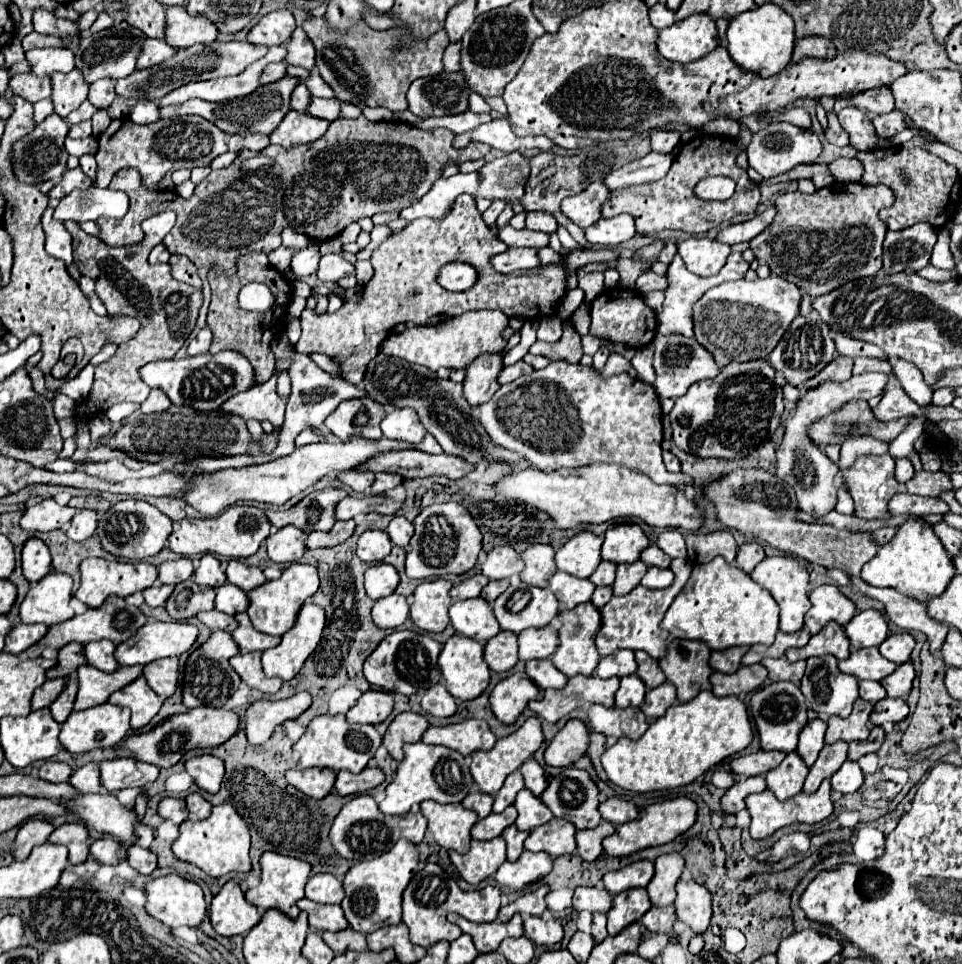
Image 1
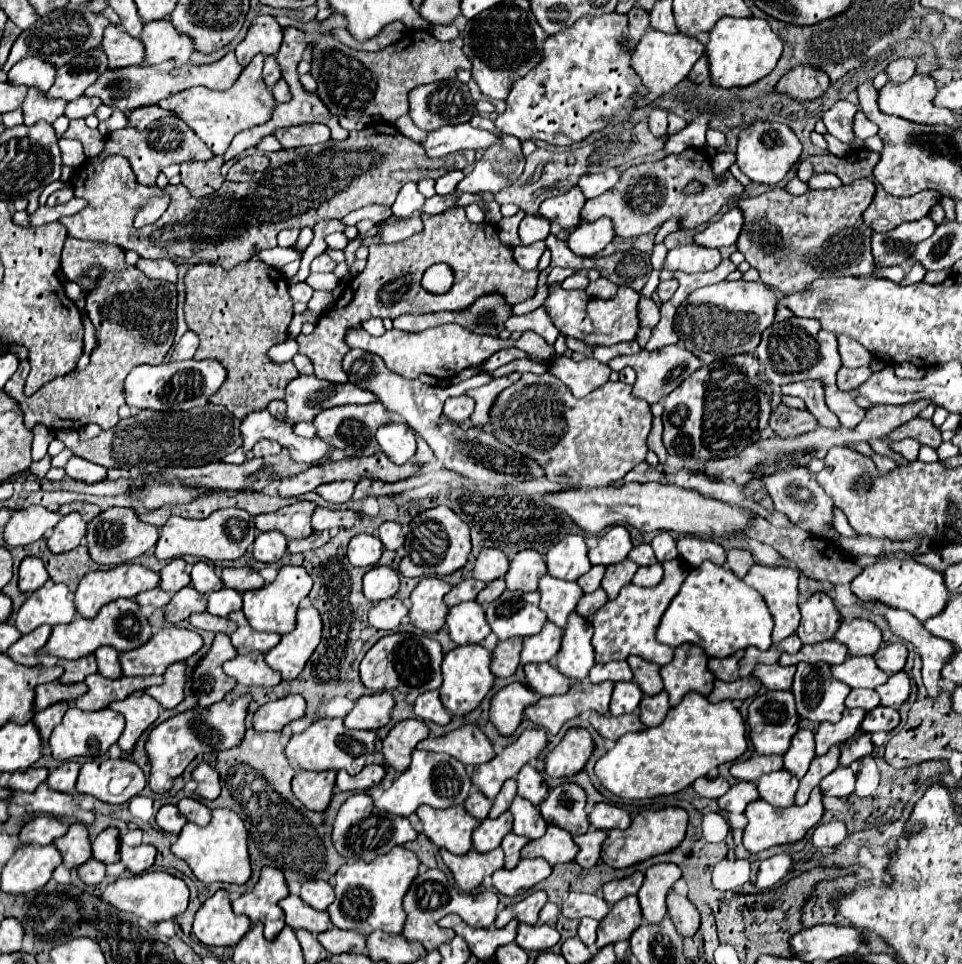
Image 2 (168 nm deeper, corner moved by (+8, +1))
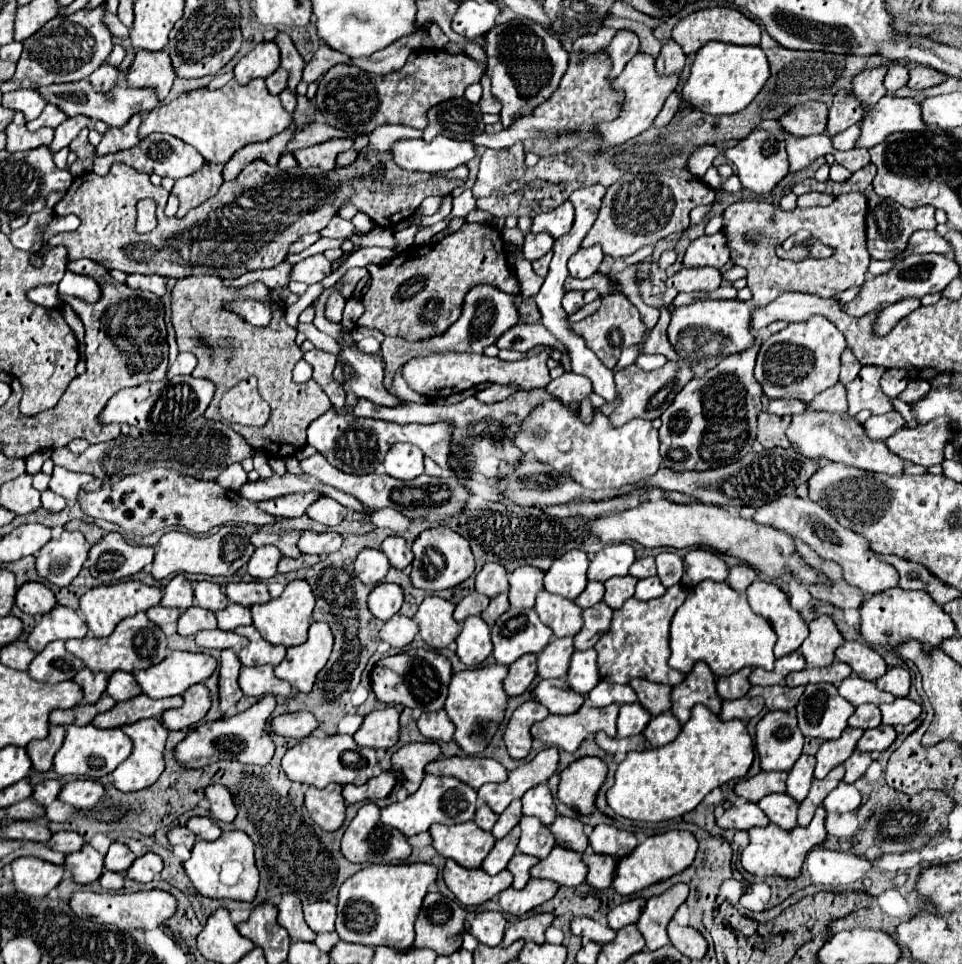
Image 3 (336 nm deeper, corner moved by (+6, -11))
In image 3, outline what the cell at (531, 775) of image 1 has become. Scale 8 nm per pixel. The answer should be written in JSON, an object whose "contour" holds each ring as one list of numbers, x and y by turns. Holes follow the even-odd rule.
{"contour":[[540,785,540,787,534,787,532,791,528,791,522,797,522,803,524,803,524,815,538,817,546,827,558,817,552,793,546,785]]}

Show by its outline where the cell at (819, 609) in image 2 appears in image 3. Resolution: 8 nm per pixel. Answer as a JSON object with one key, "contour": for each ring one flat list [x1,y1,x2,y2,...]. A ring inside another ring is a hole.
{"contour":[[826,615,816,617,810,623,810,635,802,643,800,651,806,657,808,667,828,667,834,663,834,651,844,643,834,621]]}

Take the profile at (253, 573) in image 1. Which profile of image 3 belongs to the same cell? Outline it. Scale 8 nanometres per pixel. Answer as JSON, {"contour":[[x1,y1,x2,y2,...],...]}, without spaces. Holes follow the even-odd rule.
{"contour":[[264,581,230,583,226,593,228,593,228,599,232,603,240,603,240,605,246,605,246,607,270,601,270,593,268,593,268,587,266,587]]}

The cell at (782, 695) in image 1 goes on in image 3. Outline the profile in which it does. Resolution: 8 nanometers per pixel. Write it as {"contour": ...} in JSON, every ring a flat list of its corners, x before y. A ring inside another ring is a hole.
{"contour":[[770,711,756,727,756,751,760,755,762,771,790,771,792,765,802,755,802,745,804,745,804,737,798,729,794,713,784,715,782,711]]}

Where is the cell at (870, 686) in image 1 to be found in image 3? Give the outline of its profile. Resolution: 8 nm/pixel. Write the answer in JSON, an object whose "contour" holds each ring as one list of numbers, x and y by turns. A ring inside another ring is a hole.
{"contour":[[860,705,848,719,848,725,858,729,874,729,880,725,880,709,876,705]]}

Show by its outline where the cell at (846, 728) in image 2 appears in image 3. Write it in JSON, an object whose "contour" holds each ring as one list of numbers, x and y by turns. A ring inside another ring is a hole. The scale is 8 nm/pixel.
{"contour":[[848,727,842,733,840,739,824,741,822,747,816,753,816,771,814,771,814,777,816,779,824,779,830,769,834,769,836,765,842,765,854,753,856,743,862,737,862,733,864,731,860,731,860,729]]}

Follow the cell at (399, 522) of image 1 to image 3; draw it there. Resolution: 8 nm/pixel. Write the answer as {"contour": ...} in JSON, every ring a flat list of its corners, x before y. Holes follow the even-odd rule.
{"contour":[[386,537,382,543,382,553,388,557,388,561,394,569,404,569,414,559,410,545,402,537]]}

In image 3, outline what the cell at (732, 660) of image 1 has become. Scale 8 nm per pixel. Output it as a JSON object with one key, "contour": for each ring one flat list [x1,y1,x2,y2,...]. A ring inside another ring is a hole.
{"contour":[[742,669,738,671,736,675,730,675,730,677,724,677,724,679,718,679,716,687,718,687,718,695,722,699,740,699,748,693,750,689,750,681,748,681,748,675,752,673,752,669]]}

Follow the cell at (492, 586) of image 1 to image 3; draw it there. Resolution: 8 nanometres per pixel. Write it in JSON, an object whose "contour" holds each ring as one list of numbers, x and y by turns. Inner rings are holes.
{"contour":[[502,593,502,595,496,595,494,599,490,599,490,607,482,613,482,619,492,627,494,625,494,621,502,615,502,613,506,613,510,609,510,601,508,601,508,595,506,593]]}

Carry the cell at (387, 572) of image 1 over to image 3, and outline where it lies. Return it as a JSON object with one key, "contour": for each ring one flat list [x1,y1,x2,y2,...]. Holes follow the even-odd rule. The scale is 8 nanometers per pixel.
{"contour":[[380,583,368,595,368,607,380,621,388,621,402,607,402,587,394,583]]}

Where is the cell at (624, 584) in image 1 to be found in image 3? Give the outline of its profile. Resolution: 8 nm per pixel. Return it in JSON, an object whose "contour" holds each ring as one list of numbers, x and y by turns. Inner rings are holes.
{"contour":[[624,575,624,577,612,577,604,583,606,593,604,593,604,603,612,609,620,609,624,605,626,599,630,599,634,595,634,587,636,587,638,579,632,579,632,575]]}

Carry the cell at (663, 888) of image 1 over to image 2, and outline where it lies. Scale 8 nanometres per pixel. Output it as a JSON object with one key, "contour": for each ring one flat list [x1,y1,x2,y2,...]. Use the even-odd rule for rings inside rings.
{"contour":[[656,863,646,871,638,901,648,923,660,923,666,915,666,895,676,879,680,879,680,867,676,863]]}

